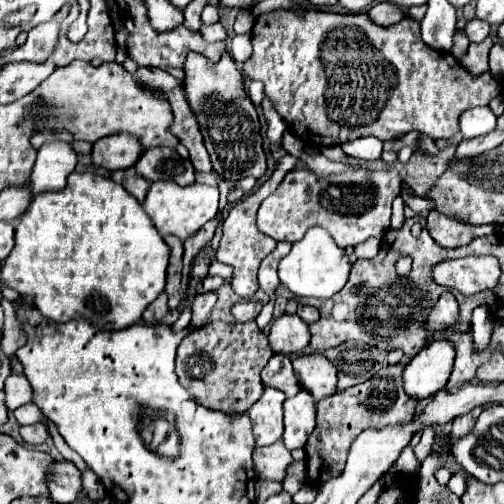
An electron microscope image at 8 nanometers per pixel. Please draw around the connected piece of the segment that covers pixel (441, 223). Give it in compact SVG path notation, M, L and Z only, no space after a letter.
M431 210L429 216L427 216L427 230L429 230L434 241L442 248L451 249L464 246L476 237L494 234L496 229L495 224L471 226L467 222L453 220L451 216L439 214L435 210Z

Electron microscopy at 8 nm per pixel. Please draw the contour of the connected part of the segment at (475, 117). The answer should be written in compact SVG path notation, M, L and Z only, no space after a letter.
M489 106L471 108L463 112L463 116L459 118L459 130L463 138L477 138L477 136L489 134L491 130L495 130L495 124L497 124L497 118Z

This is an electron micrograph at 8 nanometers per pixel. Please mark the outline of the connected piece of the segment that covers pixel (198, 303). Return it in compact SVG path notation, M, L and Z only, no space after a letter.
M217 292L197 294L195 300L193 300L193 304L191 304L191 314L193 314L191 324L203 324L209 318L215 302L217 302Z

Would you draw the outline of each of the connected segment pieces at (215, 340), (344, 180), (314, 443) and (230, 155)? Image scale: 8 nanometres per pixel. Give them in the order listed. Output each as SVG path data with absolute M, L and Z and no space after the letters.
M207 322L203 328L189 332L189 336L179 344L175 374L179 376L179 384L189 390L201 406L225 414L247 412L263 394L265 386L261 384L261 368L265 368L271 356L273 350L267 336L255 322L235 326L225 322Z
M295 168L285 176L285 180L279 184L279 188L263 200L259 212L257 212L257 226L263 234L271 236L277 242L297 242L303 238L303 234L313 228L321 226L331 232L337 246L357 246L365 242L367 238L381 238L389 230L389 218L391 218L391 202L401 192L401 176L397 170L345 170L341 174L331 176L317 176L309 168Z
M407 360L387 366L379 372L379 378L371 378L363 384L351 386L343 392L335 392L333 396L317 402L317 426L311 432L305 452L307 452L307 480L319 486L321 482L335 478L343 472L347 452L351 442L367 428L383 428L387 424L403 424L413 418L415 400L407 396L403 390L403 370Z
M191 52L185 62L185 74L185 96L199 120L205 148L211 156L213 174L225 178L229 186L243 176L261 178L265 174L265 152L261 146L259 116L245 92L243 76L233 58L227 56L217 64L211 64L207 58Z

